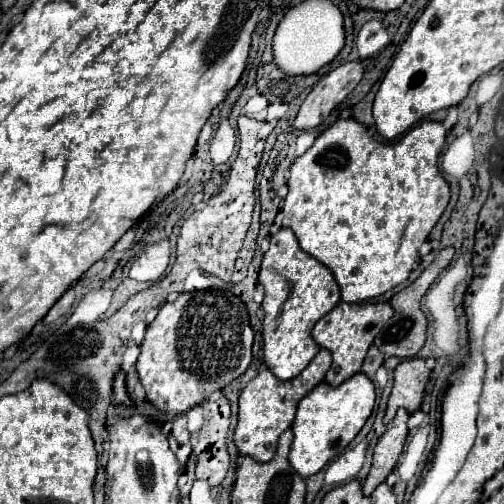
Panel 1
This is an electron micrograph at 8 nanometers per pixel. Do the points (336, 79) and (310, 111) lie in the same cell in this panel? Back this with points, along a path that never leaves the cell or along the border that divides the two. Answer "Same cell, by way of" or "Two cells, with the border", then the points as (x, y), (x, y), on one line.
Same cell, by way of (315, 106)

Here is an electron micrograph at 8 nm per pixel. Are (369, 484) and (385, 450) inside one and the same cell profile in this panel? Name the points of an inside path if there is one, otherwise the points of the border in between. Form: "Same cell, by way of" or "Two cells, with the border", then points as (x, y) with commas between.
Same cell, by way of (384, 469)

